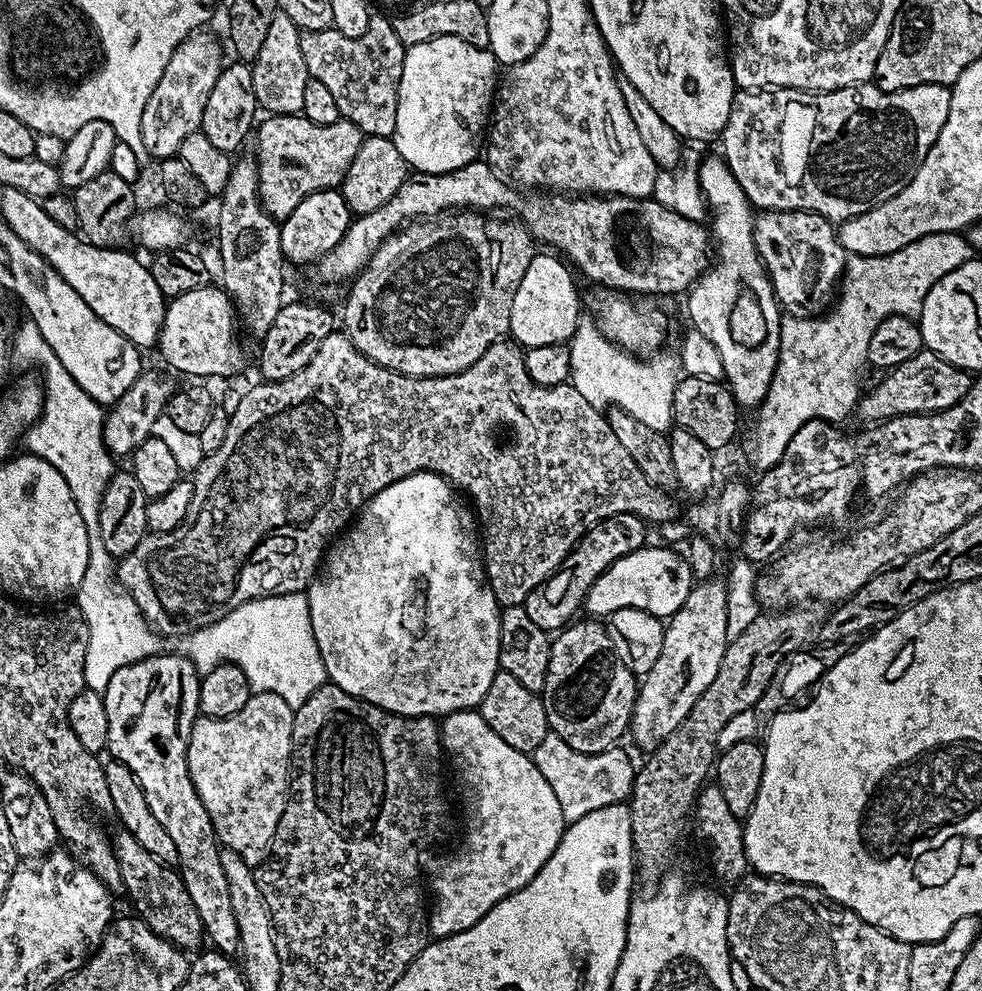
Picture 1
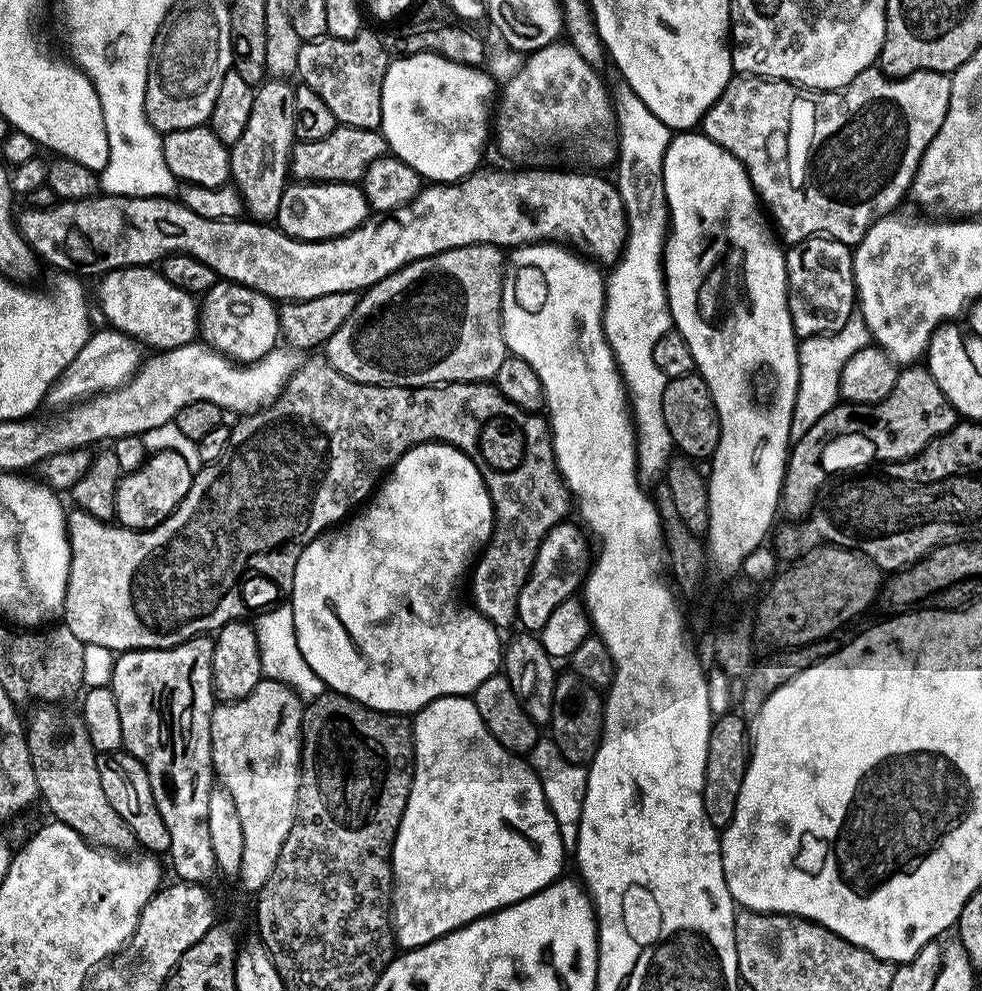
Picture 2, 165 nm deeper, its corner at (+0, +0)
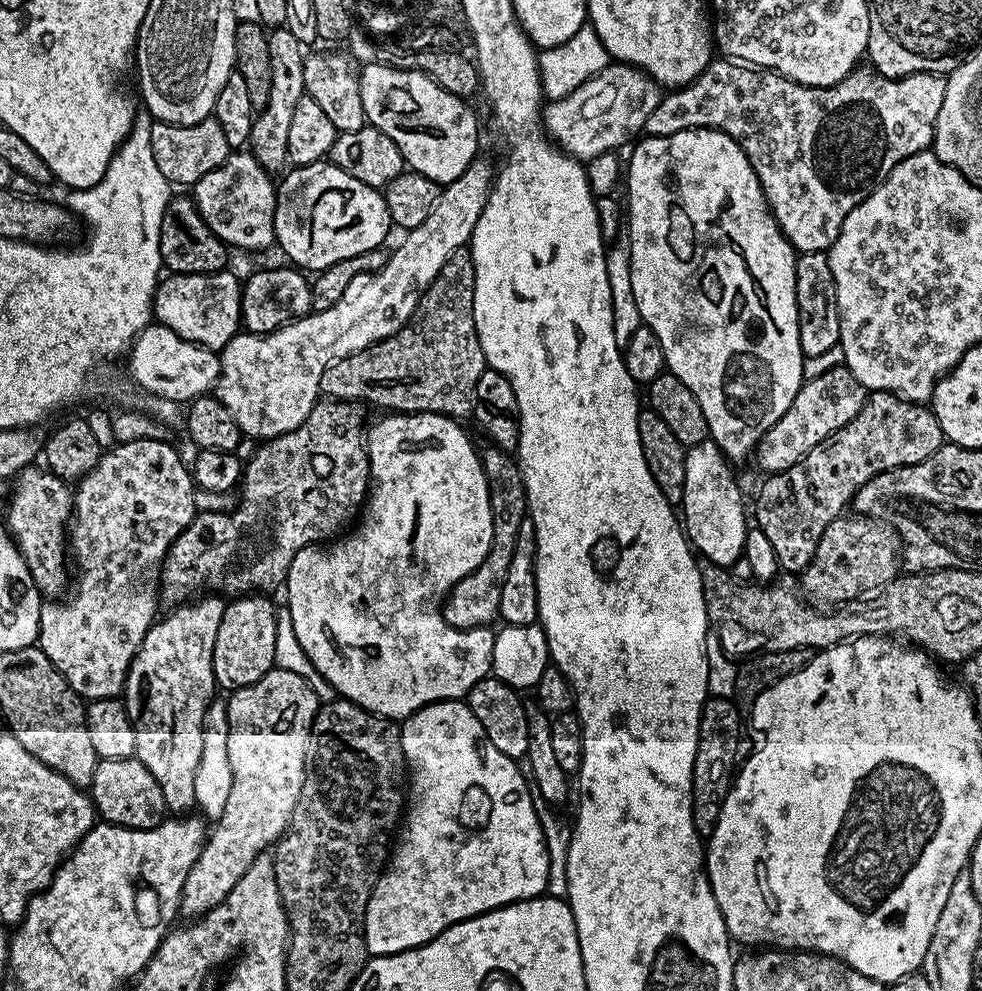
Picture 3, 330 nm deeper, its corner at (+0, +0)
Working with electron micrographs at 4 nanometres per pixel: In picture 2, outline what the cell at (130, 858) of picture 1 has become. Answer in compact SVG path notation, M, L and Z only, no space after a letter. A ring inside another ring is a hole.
M36 706L32 717L27 717L28 749L34 766L34 778L38 778L38 790L45 804L61 824L73 828L82 839L97 848L128 854L137 847L134 834L118 810L110 806L102 790L102 778L98 778L96 747L90 742L90 734L79 711L71 712L68 706Z

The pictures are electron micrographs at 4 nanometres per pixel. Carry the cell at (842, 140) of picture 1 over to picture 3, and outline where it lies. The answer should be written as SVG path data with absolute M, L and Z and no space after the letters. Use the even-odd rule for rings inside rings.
M716 58L692 83L661 95L660 104L654 106L650 132L654 136L678 134L687 128L714 128L718 132L724 132L746 154L746 158L762 186L764 196L768 200L768 207L771 208L776 223L784 231L784 236L790 241L793 249L800 254L827 252L838 238L838 234L842 230L842 222L846 222L846 214L850 214L850 210L854 210L854 206L861 204L875 190L876 185L886 179L890 170L894 170L894 166L898 166L898 162L919 152L929 151L936 135L938 110L942 110L942 98L946 94L945 77L935 72L913 72L910 76L893 78L882 76L871 67L868 68L857 67L848 76L843 76L837 84L831 84L829 88L812 88L809 84L796 84L793 80L787 80L777 72L769 72L763 68L749 66L729 58Z

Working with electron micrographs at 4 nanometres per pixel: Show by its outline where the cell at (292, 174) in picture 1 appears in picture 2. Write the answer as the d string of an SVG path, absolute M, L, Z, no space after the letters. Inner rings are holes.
M338 126L321 140L301 140L292 146L292 157L288 159L291 179L296 182L314 184L355 184L363 181L370 162L382 158L389 151L384 133L372 129Z

